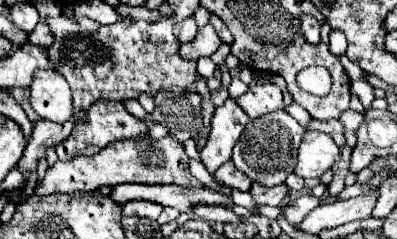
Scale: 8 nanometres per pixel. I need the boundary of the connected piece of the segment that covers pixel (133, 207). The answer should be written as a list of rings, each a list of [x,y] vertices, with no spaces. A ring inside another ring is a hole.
[[[136,200],[136,202],[122,204],[122,216],[140,216],[140,218],[152,218],[152,220],[156,220],[160,216],[160,212],[162,212],[162,208],[156,206],[154,202]]]

